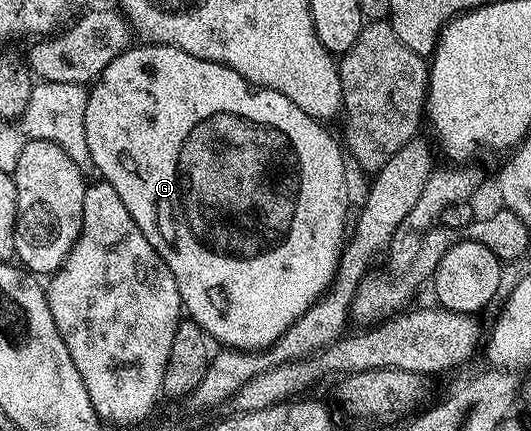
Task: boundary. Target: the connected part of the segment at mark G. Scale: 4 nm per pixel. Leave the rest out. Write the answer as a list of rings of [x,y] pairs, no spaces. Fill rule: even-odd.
[[[140,43],[137,46],[137,49],[128,47],[124,52],[117,55],[102,71],[100,76],[96,78],[91,88],[88,89],[88,102],[86,103],[86,147],[90,147],[92,169],[95,172],[100,172],[99,176],[103,181],[110,183],[110,187],[114,187],[114,191],[118,191],[118,196],[121,197],[122,203],[126,203],[126,211],[130,211],[130,215],[134,219],[134,223],[138,223],[142,235],[146,235],[150,247],[154,247],[154,251],[158,251],[158,255],[166,263],[166,267],[170,267],[170,275],[174,275],[174,283],[178,283],[178,295],[180,296],[183,312],[187,314],[190,320],[199,329],[204,329],[212,337],[213,342],[217,346],[227,347],[232,351],[267,351],[312,304],[323,297],[336,274],[336,268],[340,262],[340,251],[346,244],[344,220],[348,217],[348,177],[344,174],[344,161],[346,162],[345,150],[337,138],[335,141],[324,130],[325,126],[321,122],[316,121],[310,115],[306,115],[306,111],[302,111],[302,107],[294,107],[294,103],[290,103],[290,99],[286,99],[286,95],[278,95],[278,91],[253,87],[248,84],[248,80],[245,77],[238,75],[238,71],[234,71],[222,63],[198,59],[178,47],[149,45],[147,43]]]

